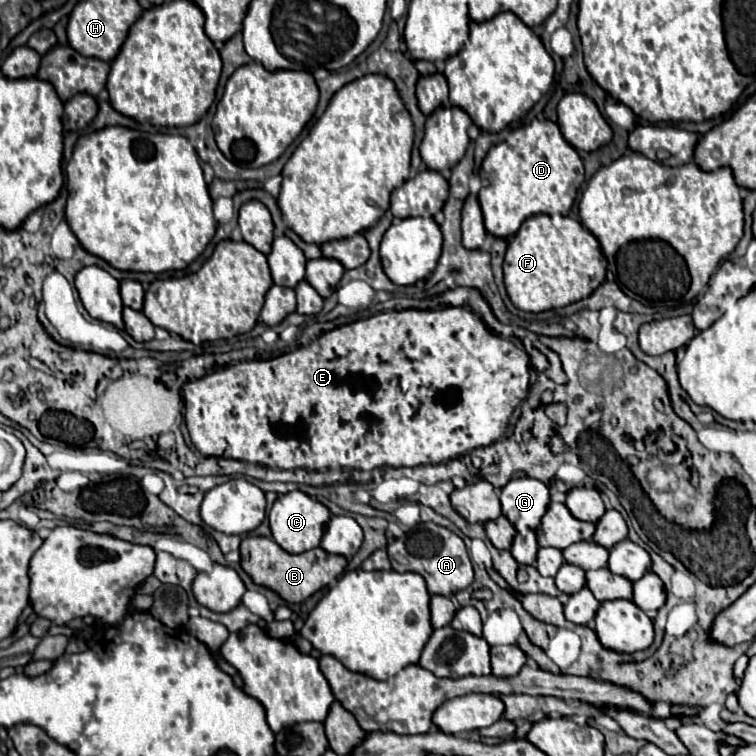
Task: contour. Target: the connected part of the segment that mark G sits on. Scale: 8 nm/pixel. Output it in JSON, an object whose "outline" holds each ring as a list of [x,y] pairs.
{"outline":[[[522,477],[502,489],[500,503],[502,513],[516,529],[538,529],[550,505],[550,491],[542,481]]]}

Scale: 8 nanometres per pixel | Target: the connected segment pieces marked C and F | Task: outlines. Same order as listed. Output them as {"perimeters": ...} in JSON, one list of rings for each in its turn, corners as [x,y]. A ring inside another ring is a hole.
{"perimeters":[[[[292,491],[292,493],[286,493],[286,495],[280,495],[272,509],[270,509],[270,529],[272,529],[272,537],[274,541],[288,553],[304,553],[304,551],[310,551],[314,547],[320,545],[320,539],[326,531],[326,525],[330,521],[330,511],[316,499],[308,497],[306,493],[302,491]]],[[[550,215],[528,217],[504,255],[506,293],[516,309],[528,313],[542,313],[580,301],[594,293],[604,275],[606,257],[598,239],[570,217],[556,217],[556,221]]]]}

